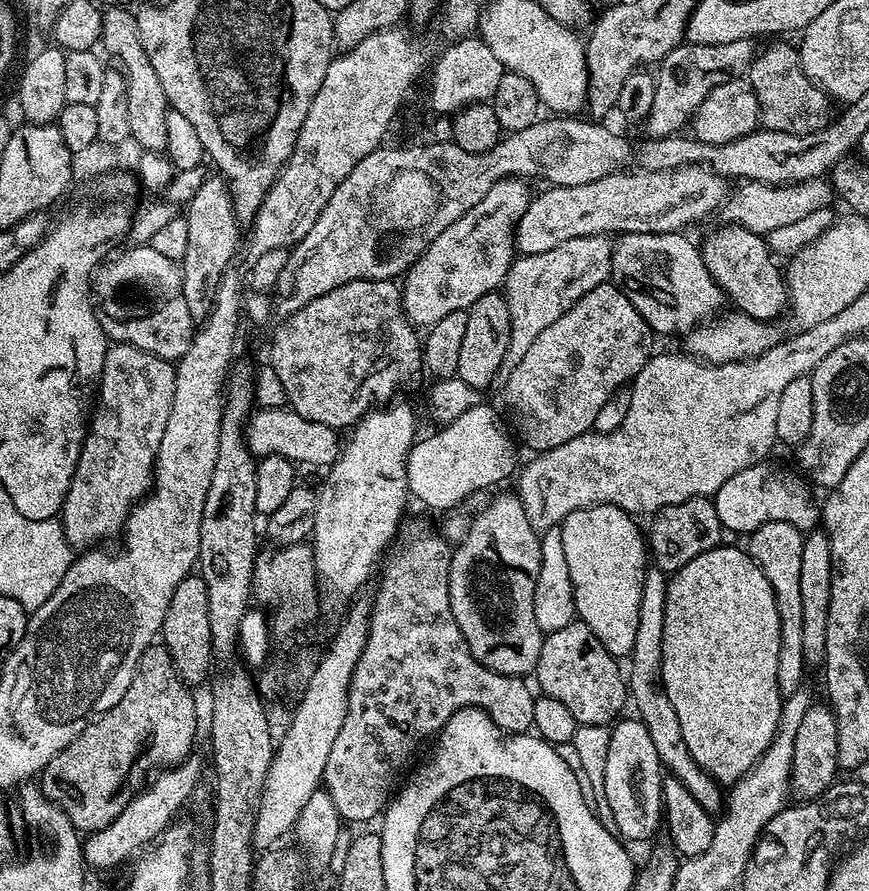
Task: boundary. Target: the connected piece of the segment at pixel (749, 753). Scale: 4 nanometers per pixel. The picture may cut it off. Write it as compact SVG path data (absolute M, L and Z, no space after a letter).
M724 547L706 550L694 562L686 562L682 570L671 573L666 590L660 681L678 716L690 758L718 785L731 786L770 746L784 701L778 686L780 623L774 590L743 547Z

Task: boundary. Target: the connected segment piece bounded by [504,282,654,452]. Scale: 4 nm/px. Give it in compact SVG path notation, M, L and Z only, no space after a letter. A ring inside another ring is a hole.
M605 282L599 284L590 290L589 294L584 294L566 314L562 314L562 317L558 318L553 325L546 327L546 329L542 330L541 334L538 334L538 337L534 338L534 343L526 350L521 361L507 373L508 378L504 388L504 400L509 412L507 412L509 421L517 437L520 440L522 438L525 444L532 448L531 451L541 452L546 449L553 449L556 446L560 446L563 442L568 442L571 438L576 438L583 433L591 431L594 427L596 415L598 415L598 411L601 410L602 406L606 404L608 399L611 398L617 390L634 380L637 374L641 372L642 366L644 366L649 357L653 355L654 348L652 348L652 339L654 339L652 328L645 319L638 314L638 310L634 309L633 303L626 298L624 292L621 291L615 283Z

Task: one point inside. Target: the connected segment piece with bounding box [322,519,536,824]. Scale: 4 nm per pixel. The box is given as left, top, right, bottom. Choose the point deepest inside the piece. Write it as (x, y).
(415, 671)

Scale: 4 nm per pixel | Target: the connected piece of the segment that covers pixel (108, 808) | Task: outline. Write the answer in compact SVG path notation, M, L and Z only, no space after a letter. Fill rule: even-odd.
M153 642L136 667L130 686L126 686L126 694L118 698L118 702L101 716L97 716L91 724L87 724L81 732L50 762L38 776L38 787L45 798L54 802L66 818L81 834L100 832L132 801L134 790L142 784L140 775L155 773L157 770L171 768L188 759L193 751L192 743L196 740L196 700L192 697L193 689L185 684L170 658L163 643Z

